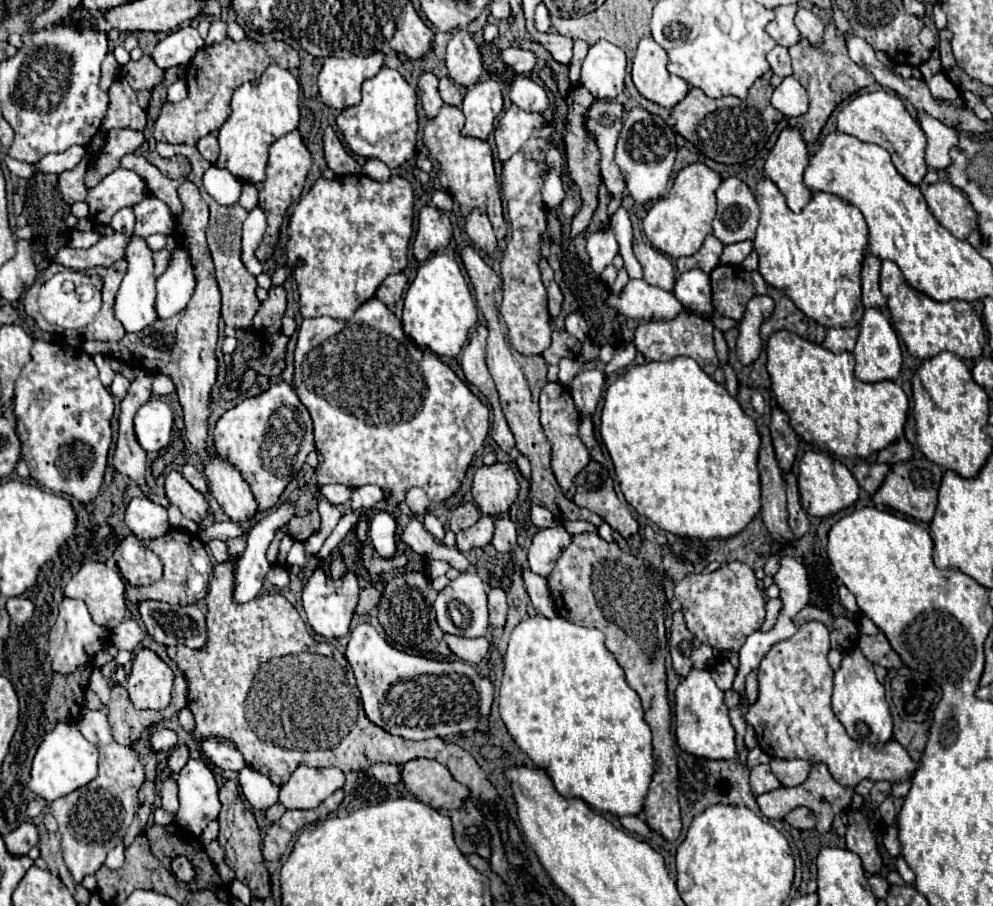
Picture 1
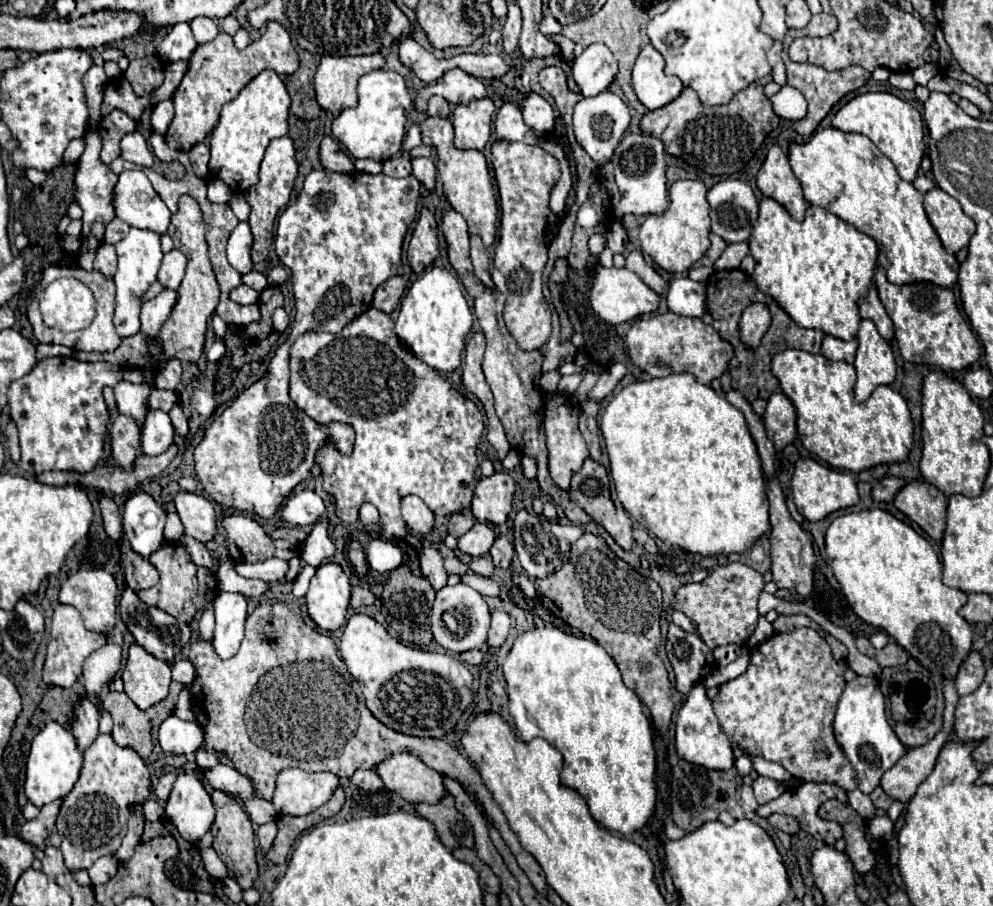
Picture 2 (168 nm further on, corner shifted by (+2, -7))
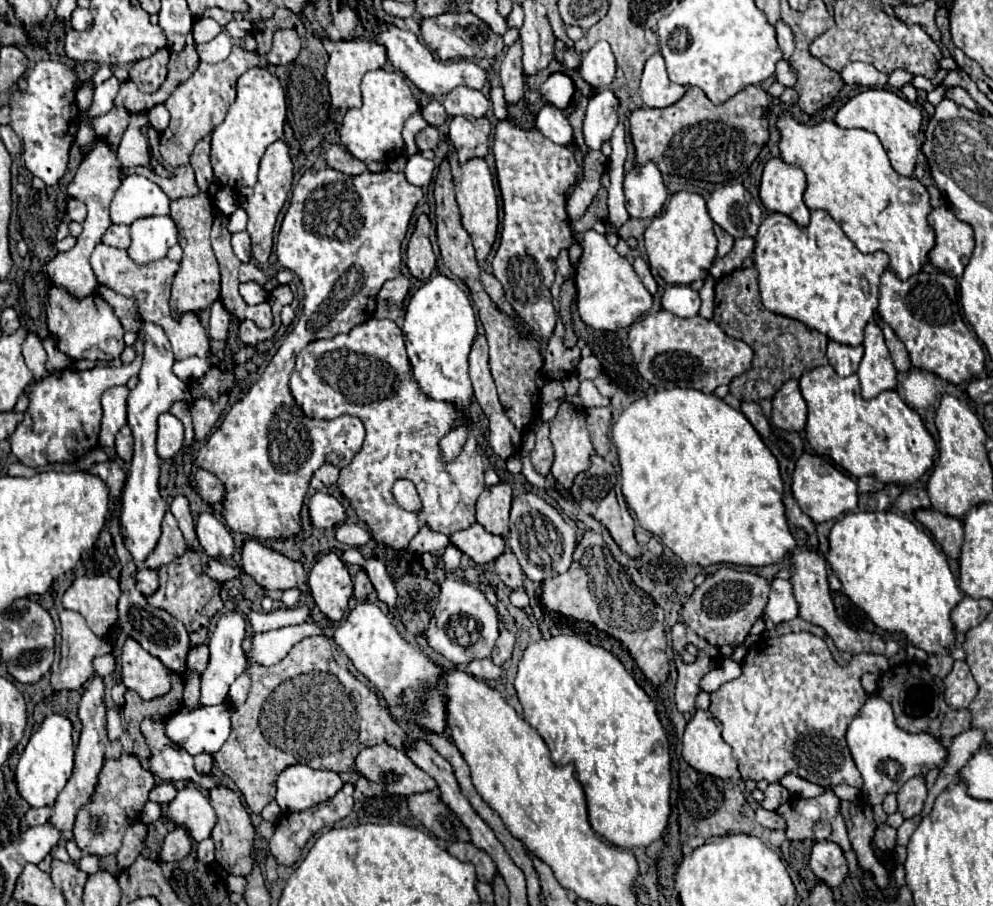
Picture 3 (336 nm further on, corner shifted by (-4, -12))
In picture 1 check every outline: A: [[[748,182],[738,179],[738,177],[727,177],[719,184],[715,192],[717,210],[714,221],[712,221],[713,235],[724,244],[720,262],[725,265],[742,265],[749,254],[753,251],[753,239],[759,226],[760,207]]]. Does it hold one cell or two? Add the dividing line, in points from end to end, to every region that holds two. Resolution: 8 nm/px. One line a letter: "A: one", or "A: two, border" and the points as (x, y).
A: two, border (752, 241), (744, 239), (725, 245)

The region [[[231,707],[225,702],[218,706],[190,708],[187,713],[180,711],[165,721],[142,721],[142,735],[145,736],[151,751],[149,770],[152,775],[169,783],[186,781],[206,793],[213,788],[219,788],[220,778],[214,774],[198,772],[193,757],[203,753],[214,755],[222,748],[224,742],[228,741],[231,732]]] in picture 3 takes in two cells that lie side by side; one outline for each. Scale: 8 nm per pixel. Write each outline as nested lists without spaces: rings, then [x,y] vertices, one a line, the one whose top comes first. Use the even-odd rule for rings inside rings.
[[[225,702],[218,706],[203,706],[190,708],[187,713],[178,712],[169,719],[165,719],[165,733],[171,743],[176,744],[190,756],[195,757],[203,753],[214,755],[224,742],[228,741],[231,732],[231,705]]]
[[[145,719],[142,721],[141,729],[151,751],[149,770],[152,775],[169,783],[186,781],[206,793],[220,787],[218,776],[198,772],[193,757],[167,739],[165,721]]]

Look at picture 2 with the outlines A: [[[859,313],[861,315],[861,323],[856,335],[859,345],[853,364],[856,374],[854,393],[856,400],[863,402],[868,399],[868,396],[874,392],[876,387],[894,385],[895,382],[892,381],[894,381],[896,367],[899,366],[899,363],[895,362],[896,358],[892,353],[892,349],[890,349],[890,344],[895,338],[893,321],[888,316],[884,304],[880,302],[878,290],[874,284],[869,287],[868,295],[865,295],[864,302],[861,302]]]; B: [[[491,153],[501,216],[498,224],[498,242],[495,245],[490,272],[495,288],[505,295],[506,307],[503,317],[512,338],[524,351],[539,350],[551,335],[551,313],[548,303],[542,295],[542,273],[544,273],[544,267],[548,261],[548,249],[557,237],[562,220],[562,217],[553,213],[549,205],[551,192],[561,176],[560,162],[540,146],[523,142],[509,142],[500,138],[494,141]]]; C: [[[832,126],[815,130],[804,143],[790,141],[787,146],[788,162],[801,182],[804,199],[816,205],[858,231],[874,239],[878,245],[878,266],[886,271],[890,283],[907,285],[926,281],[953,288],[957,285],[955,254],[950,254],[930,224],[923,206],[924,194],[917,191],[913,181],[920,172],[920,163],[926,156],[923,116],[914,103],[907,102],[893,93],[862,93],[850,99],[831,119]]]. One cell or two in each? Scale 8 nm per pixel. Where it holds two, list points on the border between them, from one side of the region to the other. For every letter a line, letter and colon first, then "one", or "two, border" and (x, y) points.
A: two, border (861, 320), (869, 319), (877, 332), (889, 344)
B: one
C: two, border (832, 126), (846, 132), (863, 134), (893, 164), (902, 178), (912, 182)

